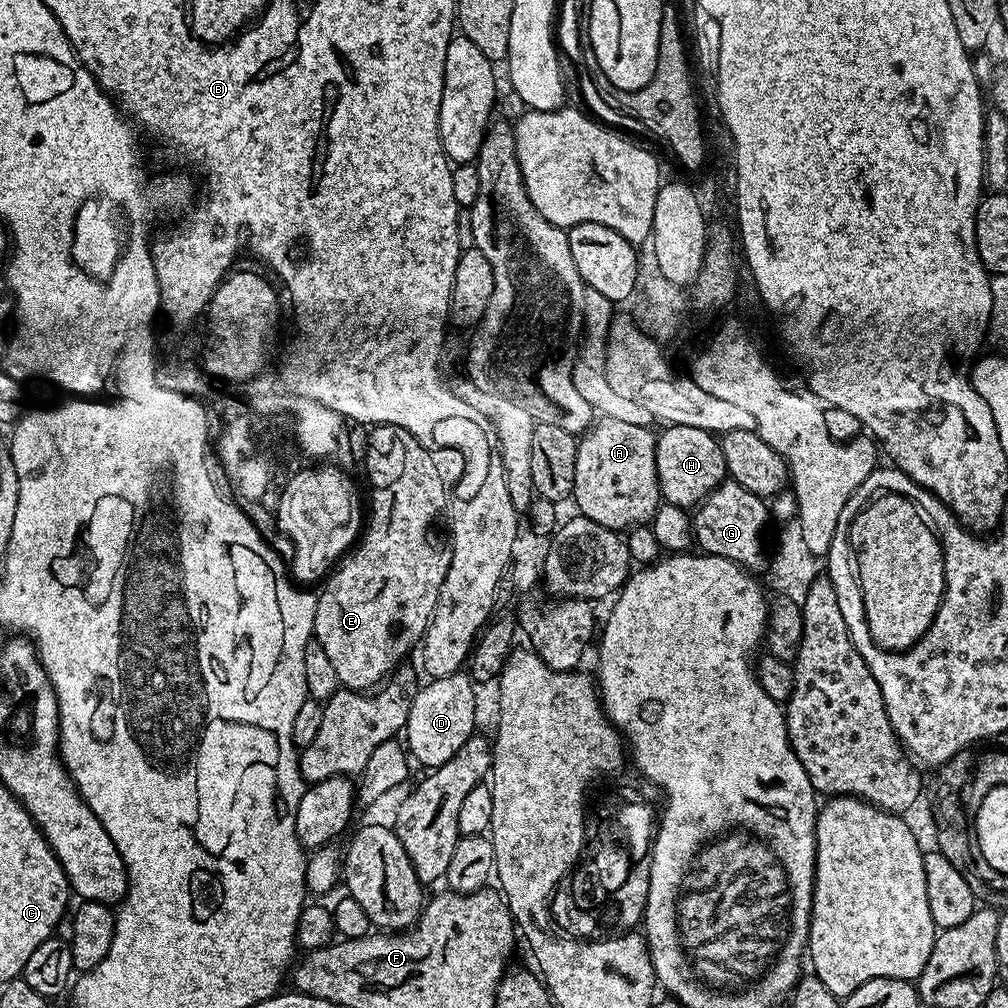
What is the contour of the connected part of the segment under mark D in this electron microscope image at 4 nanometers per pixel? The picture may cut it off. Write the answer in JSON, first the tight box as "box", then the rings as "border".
{"box":[404,672,476,770],"border":[[[464,672],[454,675],[433,677],[428,684],[417,691],[414,702],[411,703],[410,716],[407,718],[407,726],[404,731],[404,742],[409,755],[431,770],[440,768],[450,760],[466,744],[476,729],[476,690],[472,678]]]}

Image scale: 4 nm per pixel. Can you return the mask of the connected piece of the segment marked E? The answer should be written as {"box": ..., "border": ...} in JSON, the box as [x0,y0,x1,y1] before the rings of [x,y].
{"box":[312,424,452,690],"border":[[[377,424],[369,432],[372,433],[364,452],[364,468],[372,491],[372,513],[369,516],[367,513],[362,539],[354,551],[327,577],[325,588],[319,589],[312,627],[314,639],[330,658],[339,683],[353,690],[372,690],[383,685],[405,663],[404,655],[423,641],[452,557],[451,551],[435,548],[428,537],[432,519],[446,504],[444,480],[432,457],[435,455],[423,448],[414,434],[402,430],[402,426]]]}

